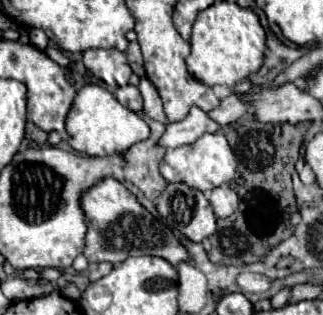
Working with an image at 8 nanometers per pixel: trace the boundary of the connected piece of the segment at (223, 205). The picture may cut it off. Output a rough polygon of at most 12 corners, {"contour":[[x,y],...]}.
{"contour":[[229,186],[207,194],[217,218],[237,210],[237,192]]}

